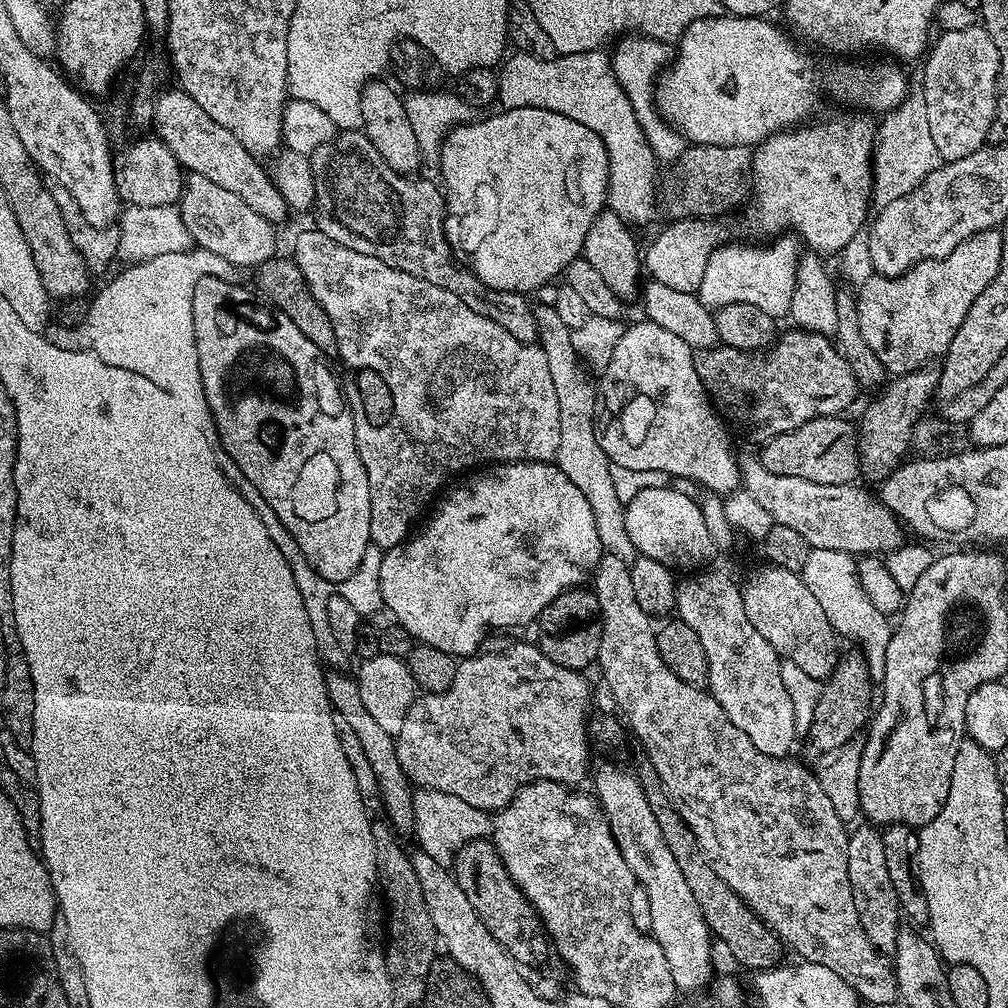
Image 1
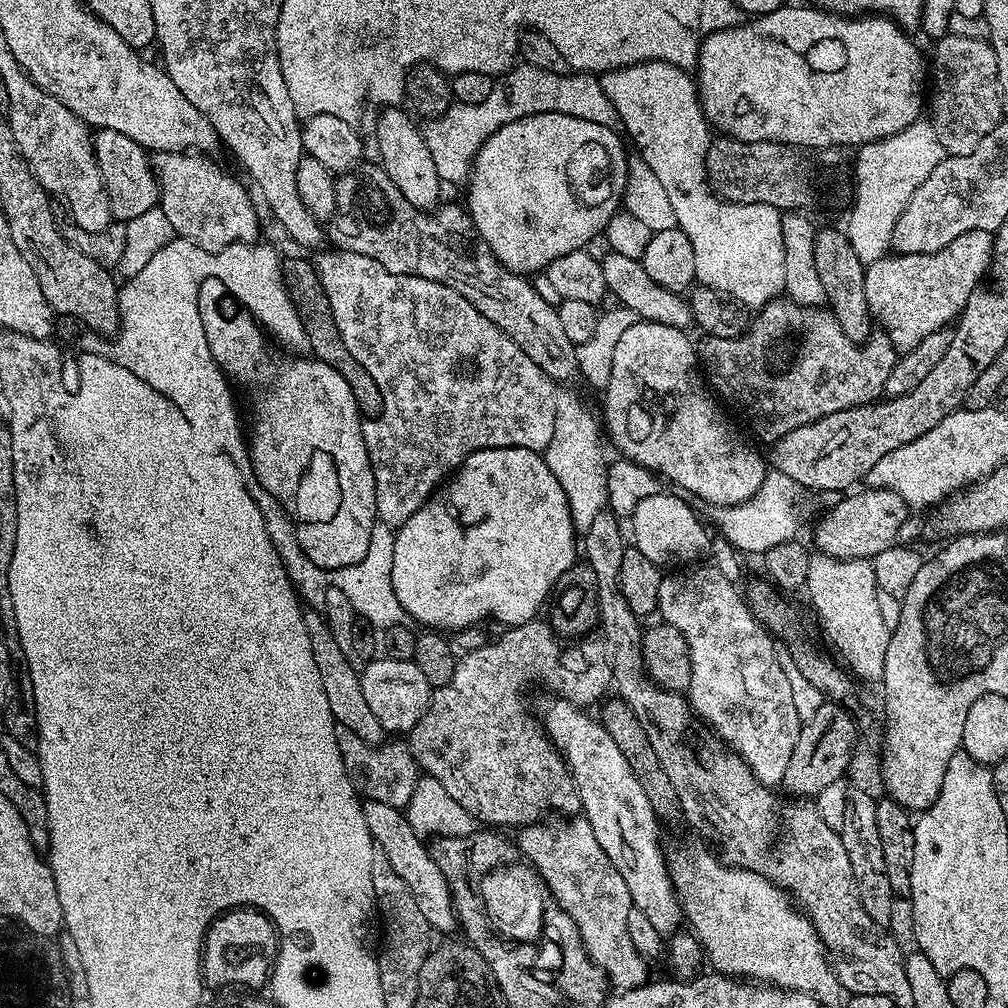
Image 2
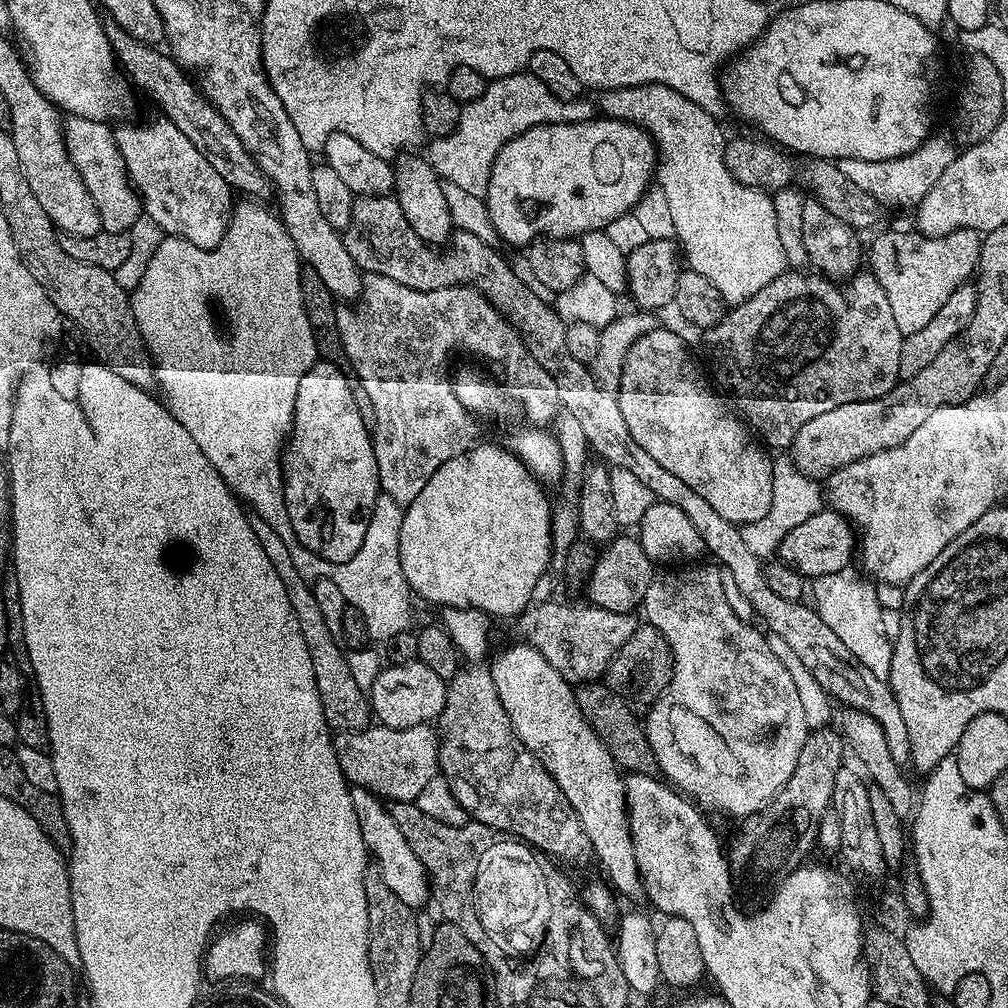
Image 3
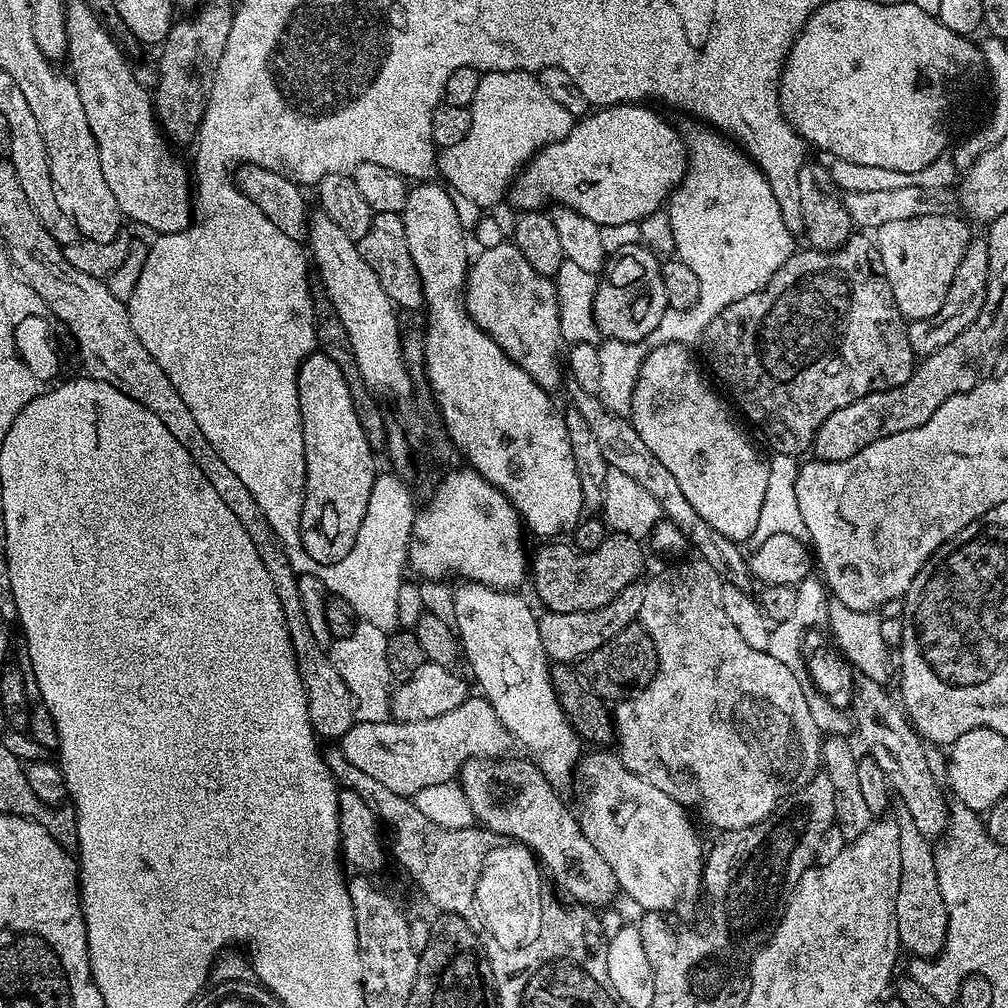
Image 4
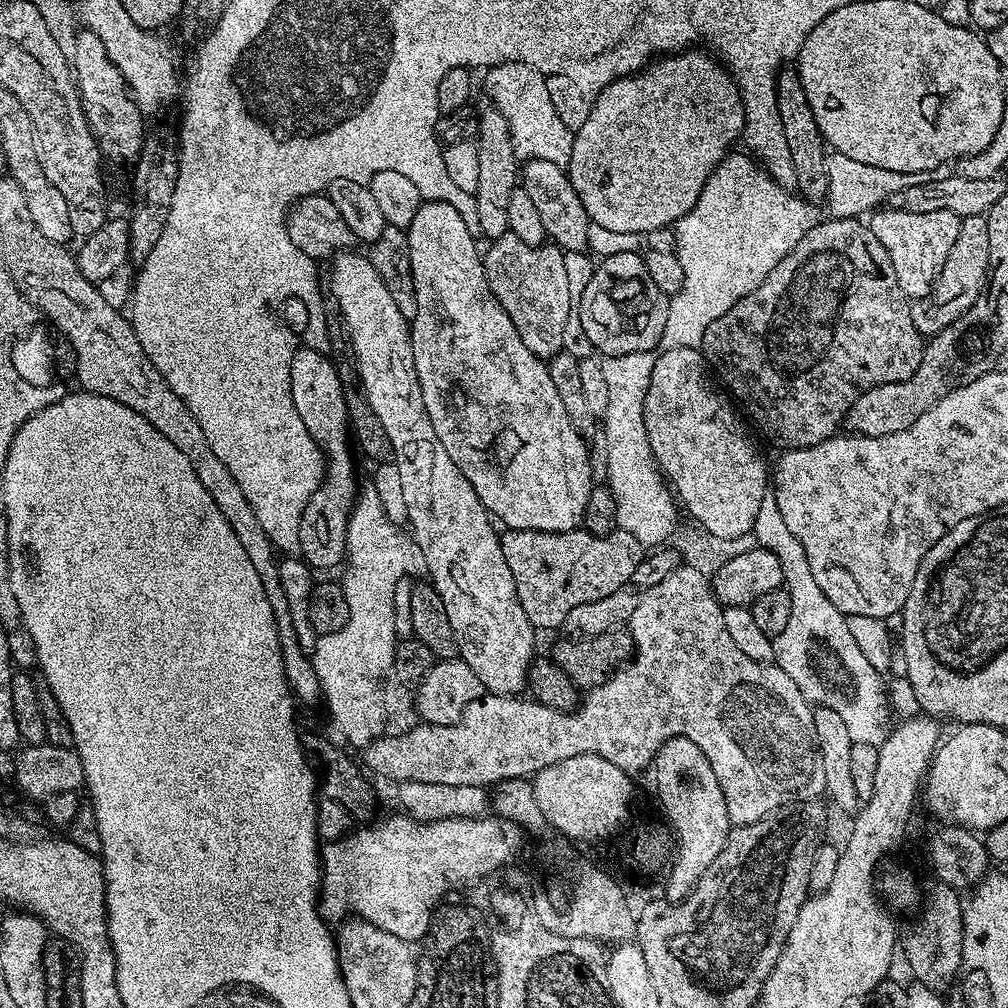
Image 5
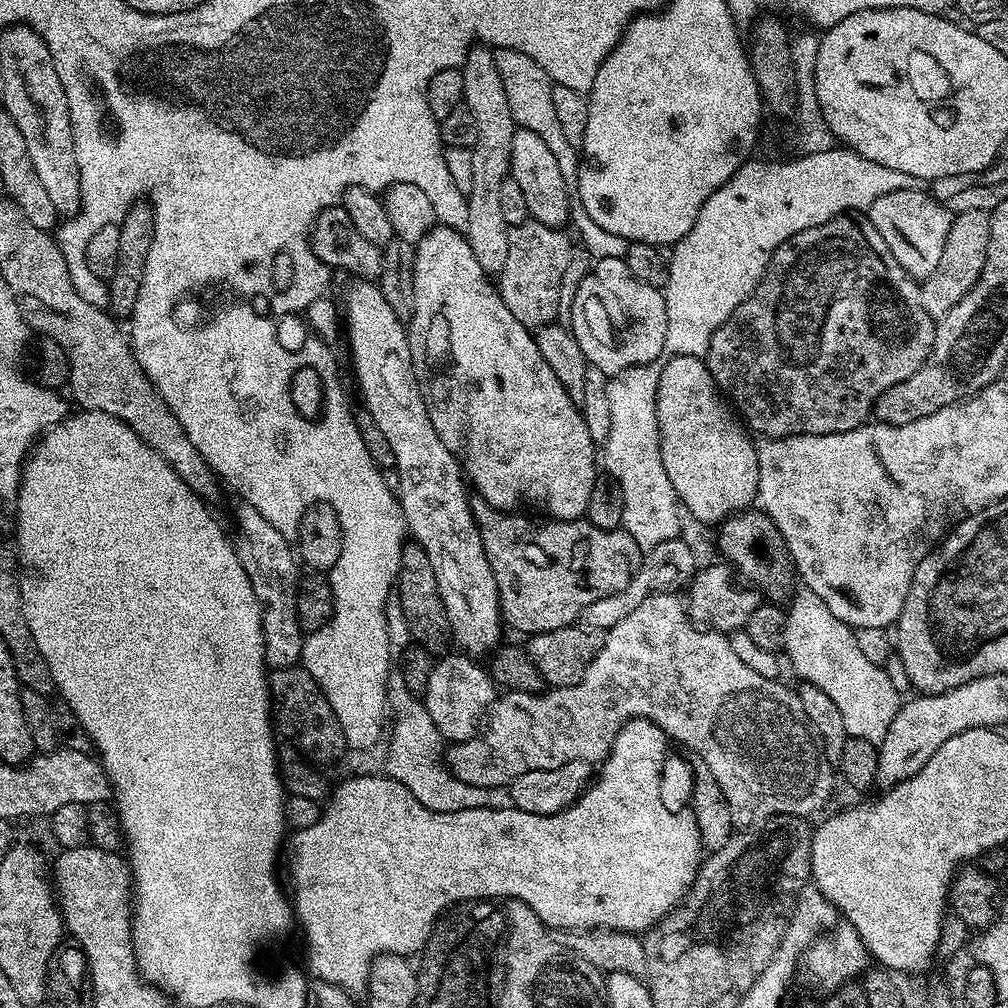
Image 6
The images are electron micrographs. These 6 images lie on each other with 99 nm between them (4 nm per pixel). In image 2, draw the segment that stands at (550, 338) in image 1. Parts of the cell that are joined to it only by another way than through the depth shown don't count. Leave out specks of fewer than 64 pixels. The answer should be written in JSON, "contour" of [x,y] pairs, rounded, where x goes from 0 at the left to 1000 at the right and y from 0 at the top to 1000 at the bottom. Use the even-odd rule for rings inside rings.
{"contour":[[[557,388],[550,403],[550,432],[538,449],[542,462],[554,474],[558,486],[562,488],[567,517],[572,529],[585,526],[589,514],[603,504],[603,483],[601,474],[605,464],[599,457],[599,440],[597,425],[589,414],[583,410],[579,397],[571,389]],[[592,421],[592,422],[591,422]],[[595,433],[596,437],[595,438]]]}

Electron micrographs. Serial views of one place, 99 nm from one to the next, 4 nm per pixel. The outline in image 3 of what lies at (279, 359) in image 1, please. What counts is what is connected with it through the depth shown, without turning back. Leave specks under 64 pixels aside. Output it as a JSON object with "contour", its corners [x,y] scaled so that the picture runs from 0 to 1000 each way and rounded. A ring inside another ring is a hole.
{"contour":[[[315,359],[300,371],[300,379],[296,379],[296,399],[292,399],[290,431],[282,445],[280,463],[282,501],[290,515],[294,536],[300,538],[303,549],[318,552],[321,560],[338,560],[351,554],[355,542],[359,542],[359,534],[363,534],[363,522],[367,522],[368,508],[379,489],[368,428],[359,419],[347,379],[335,363]]]}

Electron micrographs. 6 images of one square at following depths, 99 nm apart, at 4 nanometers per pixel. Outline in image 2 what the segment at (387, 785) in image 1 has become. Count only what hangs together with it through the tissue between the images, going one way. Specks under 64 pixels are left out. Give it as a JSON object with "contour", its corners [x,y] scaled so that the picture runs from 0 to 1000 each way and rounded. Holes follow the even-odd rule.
{"contour":[[[303,606],[304,629],[308,629],[308,645],[312,645],[312,657],[315,661],[315,669],[319,669],[319,681],[323,685],[323,696],[327,696],[327,708],[334,718],[343,720],[343,724],[351,724],[355,732],[364,738],[378,739],[382,737],[383,727],[379,716],[367,704],[363,691],[359,688],[359,677],[354,660],[347,654],[346,648],[331,637],[331,629],[327,625],[325,616],[316,606]]]}

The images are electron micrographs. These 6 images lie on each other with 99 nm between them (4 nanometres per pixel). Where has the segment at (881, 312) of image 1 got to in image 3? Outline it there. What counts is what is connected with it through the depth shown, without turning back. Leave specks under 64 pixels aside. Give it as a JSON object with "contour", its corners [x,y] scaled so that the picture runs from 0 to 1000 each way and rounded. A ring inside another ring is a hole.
{"contour":[[[961,226],[946,228],[938,234],[914,234],[902,228],[877,230],[866,240],[862,250],[860,247],[860,265],[871,276],[871,284],[879,288],[887,319],[897,334],[907,331],[907,327],[915,327],[915,323],[935,308],[938,296],[942,296],[950,284],[965,277],[972,261],[973,241],[973,231]]]}

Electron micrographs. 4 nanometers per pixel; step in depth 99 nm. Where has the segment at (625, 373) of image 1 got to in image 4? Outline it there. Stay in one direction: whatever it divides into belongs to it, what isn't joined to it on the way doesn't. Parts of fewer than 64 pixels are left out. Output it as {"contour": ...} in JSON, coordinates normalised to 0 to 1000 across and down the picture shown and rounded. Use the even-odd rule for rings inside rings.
{"contour":[[[682,340],[657,341],[643,346],[633,367],[625,416],[629,427],[633,427],[633,435],[637,435],[649,454],[653,454],[653,458],[657,458],[657,462],[669,470],[673,482],[677,482],[677,490],[681,490],[688,506],[692,506],[692,510],[696,510],[696,514],[700,514],[700,518],[704,518],[712,530],[720,530],[720,534],[731,538],[745,537],[752,526],[752,513],[756,511],[756,497],[760,494],[762,456],[750,449],[741,431],[726,418],[718,402],[719,394],[714,394],[702,382],[703,374],[695,358],[687,354],[683,344]]]}

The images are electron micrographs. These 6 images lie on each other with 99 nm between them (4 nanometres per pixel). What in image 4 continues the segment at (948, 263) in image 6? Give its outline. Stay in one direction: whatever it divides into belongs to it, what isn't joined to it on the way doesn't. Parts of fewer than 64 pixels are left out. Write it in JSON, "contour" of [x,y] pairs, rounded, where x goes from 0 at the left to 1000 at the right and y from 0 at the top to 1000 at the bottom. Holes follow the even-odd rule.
{"contour":[[[965,236],[958,244],[958,252],[954,260],[950,260],[950,268],[946,268],[946,280],[942,280],[942,288],[938,288],[938,300],[935,300],[935,308],[918,317],[907,317],[901,321],[901,334],[906,350],[916,355],[927,351],[927,347],[935,347],[938,339],[950,335],[958,323],[970,315],[974,304],[978,300],[978,284],[982,276],[982,256],[980,240],[976,236]]]}

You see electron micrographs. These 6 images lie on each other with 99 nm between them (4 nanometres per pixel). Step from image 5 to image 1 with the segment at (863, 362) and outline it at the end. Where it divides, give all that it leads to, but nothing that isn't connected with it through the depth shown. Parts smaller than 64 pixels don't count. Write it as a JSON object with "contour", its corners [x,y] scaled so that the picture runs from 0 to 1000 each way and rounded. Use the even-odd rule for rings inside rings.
{"contour":[[[789,323],[783,326],[775,333],[773,330],[767,344],[753,349],[711,343],[691,345],[687,350],[688,367],[692,367],[707,402],[751,438],[780,431],[780,427],[792,427],[808,415],[840,410],[851,390],[839,355],[822,334]]]}

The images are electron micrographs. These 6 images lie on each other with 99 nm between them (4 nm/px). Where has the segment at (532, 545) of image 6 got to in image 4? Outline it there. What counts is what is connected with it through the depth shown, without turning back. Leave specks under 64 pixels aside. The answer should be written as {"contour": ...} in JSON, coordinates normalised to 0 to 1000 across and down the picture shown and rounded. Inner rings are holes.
{"contour":[[[607,528],[599,537],[595,539],[589,546],[584,548],[576,548],[574,544],[566,539],[552,540],[556,538],[544,538],[541,544],[536,544],[526,556],[526,579],[532,582],[532,591],[541,600],[539,601],[545,607],[580,607],[581,605],[593,605],[597,601],[601,601],[605,597],[609,597],[609,593],[613,593],[613,589],[617,589],[617,585],[621,585],[621,581],[632,578],[636,574],[635,566],[639,563],[639,548],[635,545],[636,537],[629,532],[622,532],[616,528]]]}

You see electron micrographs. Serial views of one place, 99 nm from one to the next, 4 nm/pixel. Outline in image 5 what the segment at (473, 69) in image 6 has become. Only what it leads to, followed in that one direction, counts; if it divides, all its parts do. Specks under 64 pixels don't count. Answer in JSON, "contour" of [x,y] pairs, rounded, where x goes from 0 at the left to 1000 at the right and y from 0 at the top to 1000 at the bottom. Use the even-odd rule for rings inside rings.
{"contour":[[[480,101],[472,111],[474,129],[470,146],[470,158],[474,169],[474,185],[470,191],[474,204],[474,230],[477,235],[484,234],[485,239],[492,238],[504,229],[502,208],[506,201],[506,192],[514,185],[514,156],[508,148],[508,138],[502,117],[486,101]]]}

